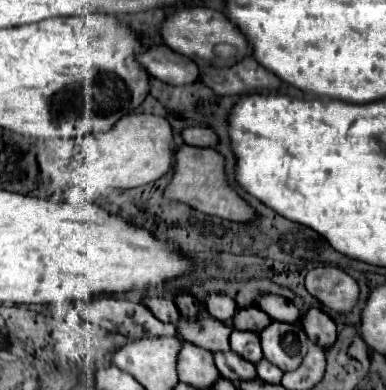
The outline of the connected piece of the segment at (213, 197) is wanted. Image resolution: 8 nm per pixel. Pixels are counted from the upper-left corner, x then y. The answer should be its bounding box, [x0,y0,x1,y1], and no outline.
[166,146,258,222]

